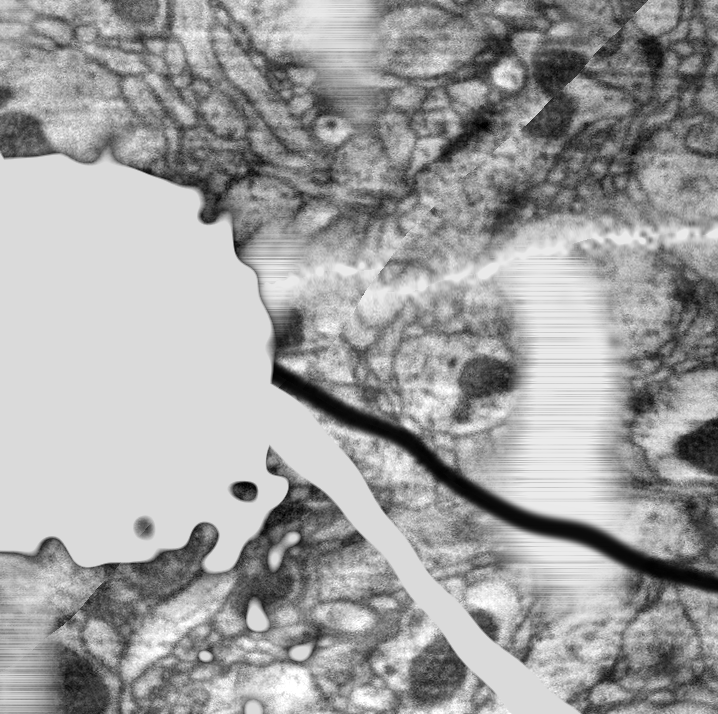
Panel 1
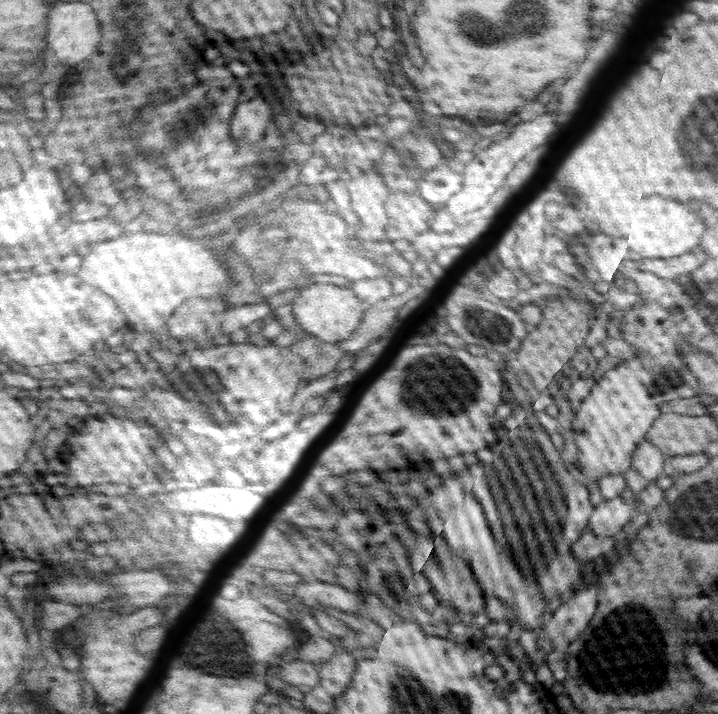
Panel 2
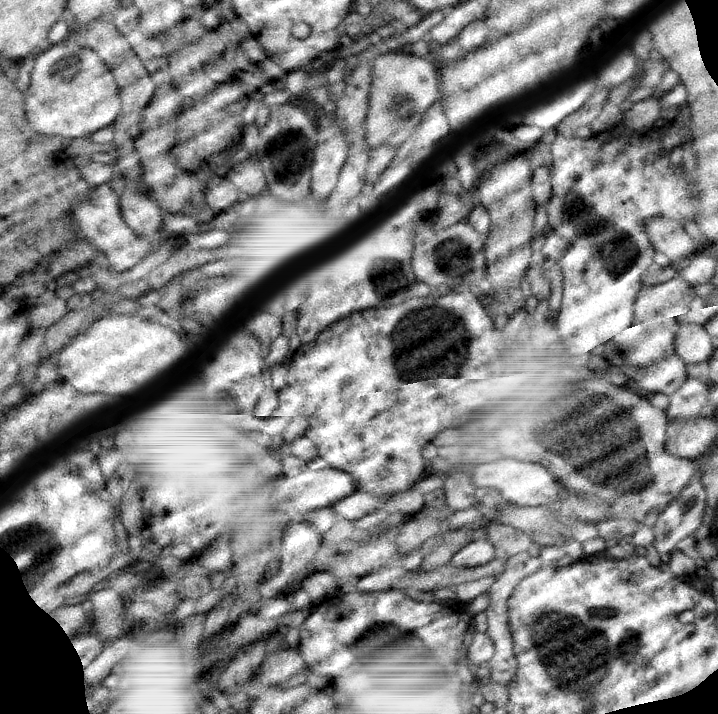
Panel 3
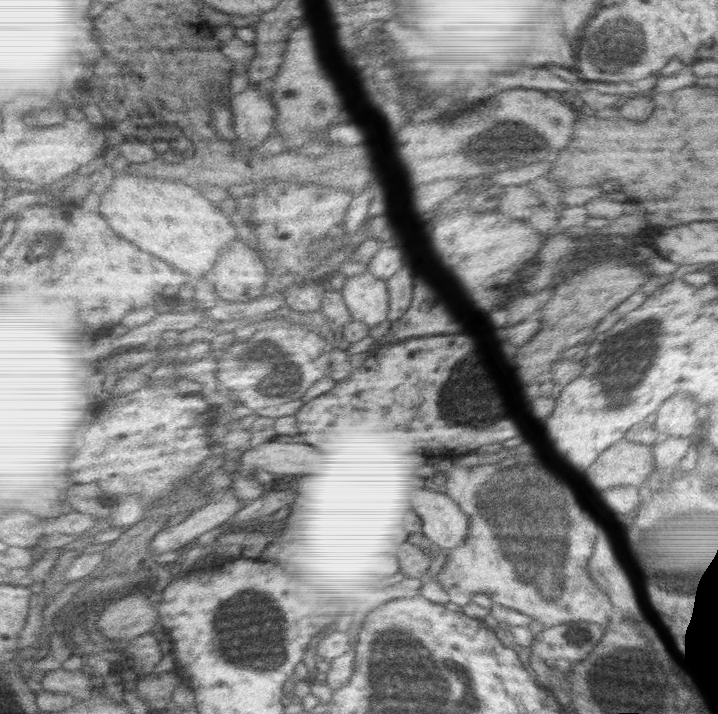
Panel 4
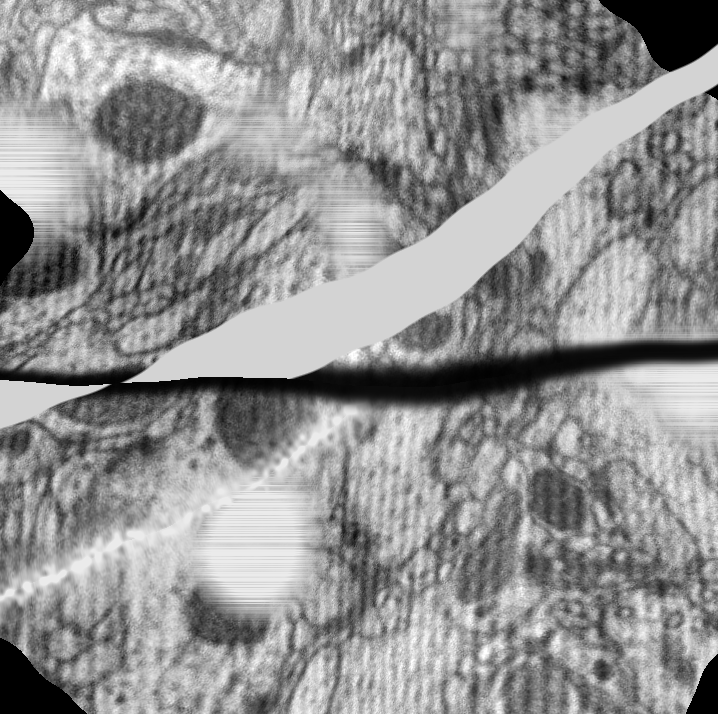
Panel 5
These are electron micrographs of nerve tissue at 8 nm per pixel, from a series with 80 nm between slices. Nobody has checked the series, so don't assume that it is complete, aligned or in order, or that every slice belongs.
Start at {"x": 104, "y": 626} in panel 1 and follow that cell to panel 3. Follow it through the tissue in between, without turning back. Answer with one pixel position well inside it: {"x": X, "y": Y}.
{"x": 679, "y": 521}

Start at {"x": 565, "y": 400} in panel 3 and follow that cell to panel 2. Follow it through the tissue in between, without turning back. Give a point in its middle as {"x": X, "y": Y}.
{"x": 528, "y": 490}

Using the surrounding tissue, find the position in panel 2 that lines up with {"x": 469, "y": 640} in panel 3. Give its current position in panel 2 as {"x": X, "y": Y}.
{"x": 298, "y": 659}

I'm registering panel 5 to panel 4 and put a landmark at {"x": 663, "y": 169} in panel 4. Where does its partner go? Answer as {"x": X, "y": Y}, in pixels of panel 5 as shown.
{"x": 393, "y": 674}

